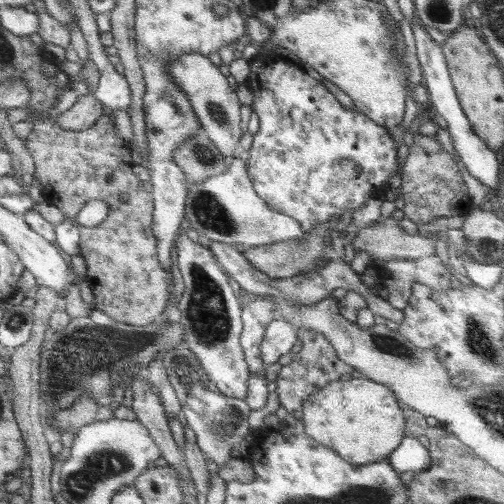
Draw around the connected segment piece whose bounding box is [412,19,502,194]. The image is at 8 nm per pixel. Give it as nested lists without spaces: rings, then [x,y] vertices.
[[[417,19],[412,21],[412,32],[414,33],[418,60],[421,66],[421,72],[424,74],[424,84],[429,94],[430,103],[428,108],[436,120],[445,124],[450,136],[453,140],[454,148],[457,150],[466,170],[490,187],[492,192],[502,194],[502,190],[498,192],[498,182],[502,180],[502,174],[499,166],[498,154],[490,150],[484,140],[482,140],[472,128],[468,117],[463,111],[462,105],[458,100],[453,82],[451,81],[447,62],[440,46],[436,46],[436,42],[432,42],[432,37],[429,37],[426,27],[423,26]]]

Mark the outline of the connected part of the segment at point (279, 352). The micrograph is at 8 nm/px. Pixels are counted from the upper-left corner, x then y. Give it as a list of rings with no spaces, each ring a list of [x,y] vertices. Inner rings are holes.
[[[275,318],[266,327],[265,338],[261,344],[261,356],[266,366],[273,365],[280,359],[280,356],[288,354],[296,344],[296,326],[290,321]]]

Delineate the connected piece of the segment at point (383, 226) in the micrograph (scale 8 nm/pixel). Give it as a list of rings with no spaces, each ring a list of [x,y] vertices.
[[[390,216],[361,228],[352,240],[352,246],[356,252],[365,252],[369,261],[417,259],[436,255],[435,238],[410,235],[398,223]]]

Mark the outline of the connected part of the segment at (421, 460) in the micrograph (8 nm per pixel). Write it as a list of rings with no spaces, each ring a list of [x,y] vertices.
[[[406,436],[401,444],[386,459],[397,472],[424,472],[431,465],[429,450],[424,448],[416,437]]]

